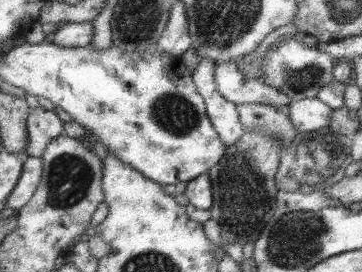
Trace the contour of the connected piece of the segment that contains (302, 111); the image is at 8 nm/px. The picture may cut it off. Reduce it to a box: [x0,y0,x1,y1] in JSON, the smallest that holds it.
[289,98,332,132]

